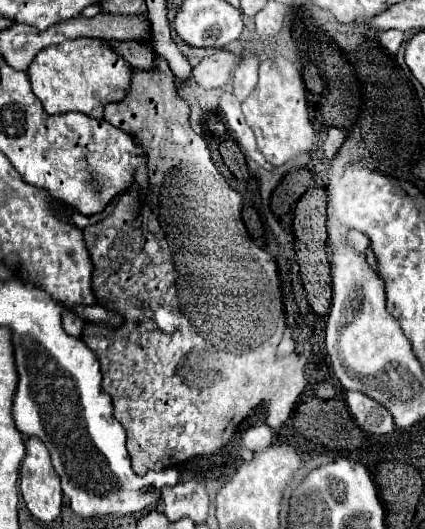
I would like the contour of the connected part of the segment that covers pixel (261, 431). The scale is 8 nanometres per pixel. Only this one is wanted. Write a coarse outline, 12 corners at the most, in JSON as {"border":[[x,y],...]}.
{"border":[[267,424],[253,426],[243,434],[243,444],[251,452],[271,444]]}

